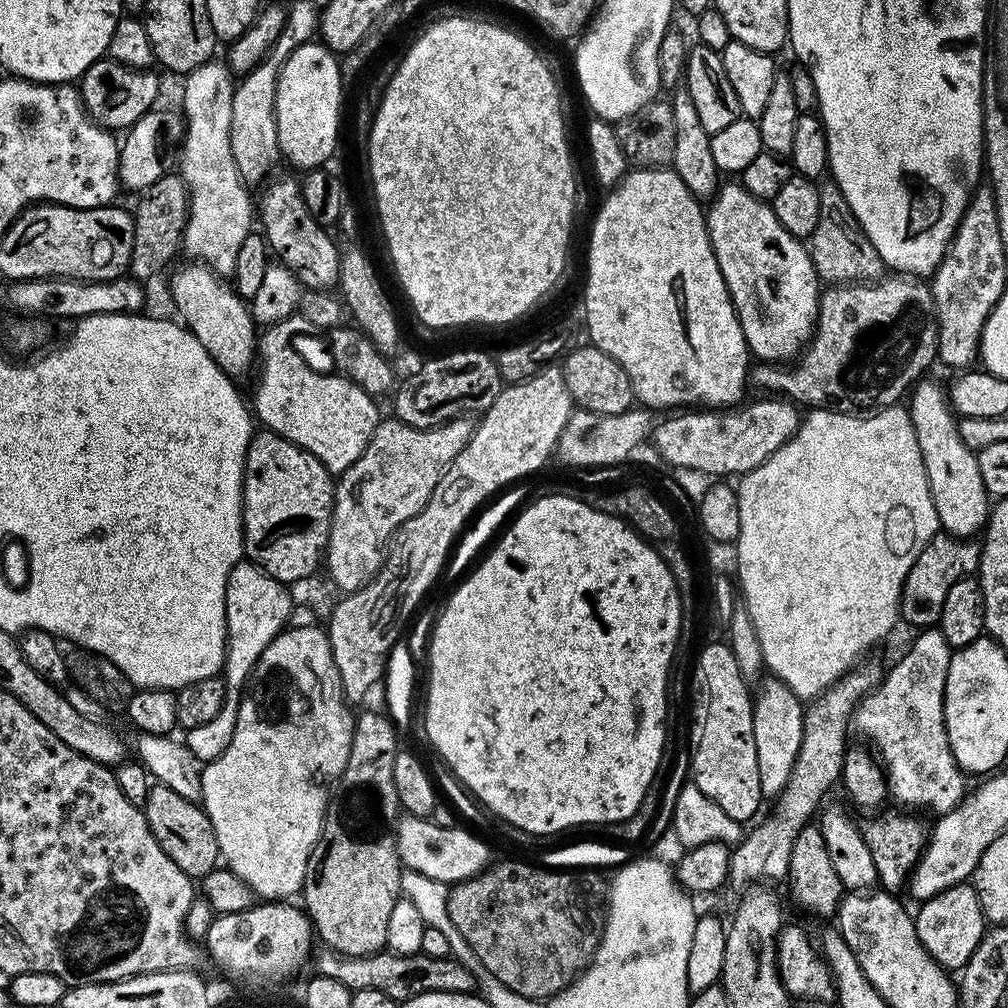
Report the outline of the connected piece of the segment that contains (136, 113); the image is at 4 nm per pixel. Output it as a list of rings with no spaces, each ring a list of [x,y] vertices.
[[[101,58],[84,71],[78,81],[80,96],[89,116],[102,128],[127,130],[138,118],[153,111],[160,96],[160,80],[155,71],[122,66],[118,62]]]

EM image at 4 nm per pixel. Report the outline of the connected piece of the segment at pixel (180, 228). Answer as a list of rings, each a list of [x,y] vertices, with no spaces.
[[[166,174],[154,182],[139,197],[140,205],[134,208],[134,246],[132,247],[131,279],[149,282],[181,251],[184,231],[188,225],[188,186],[183,176]]]

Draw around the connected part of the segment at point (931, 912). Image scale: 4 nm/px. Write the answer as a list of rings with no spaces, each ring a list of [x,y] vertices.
[[[968,882],[959,884],[934,898],[923,901],[919,908],[920,913],[917,911],[914,916],[918,942],[922,942],[924,949],[942,967],[949,970],[964,968],[970,954],[974,954],[978,942],[986,931],[986,921],[975,888]]]

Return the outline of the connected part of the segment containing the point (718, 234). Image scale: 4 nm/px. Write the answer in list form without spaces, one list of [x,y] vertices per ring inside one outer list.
[[[739,182],[727,184],[717,191],[711,201],[712,209],[707,209],[708,237],[728,293],[732,295],[749,353],[760,362],[795,361],[816,331],[816,315],[820,312],[822,284],[812,264],[811,251],[801,237],[790,234],[778,222],[771,203],[754,198]]]

